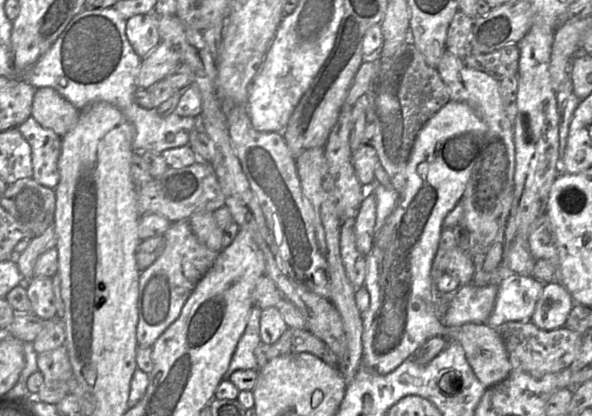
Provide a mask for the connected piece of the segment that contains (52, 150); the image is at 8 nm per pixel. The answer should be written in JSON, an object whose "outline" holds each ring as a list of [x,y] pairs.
{"outline":[[[32,116],[17,129],[31,146],[32,177],[39,184],[55,190],[60,178],[61,137],[52,129],[41,126]]]}

